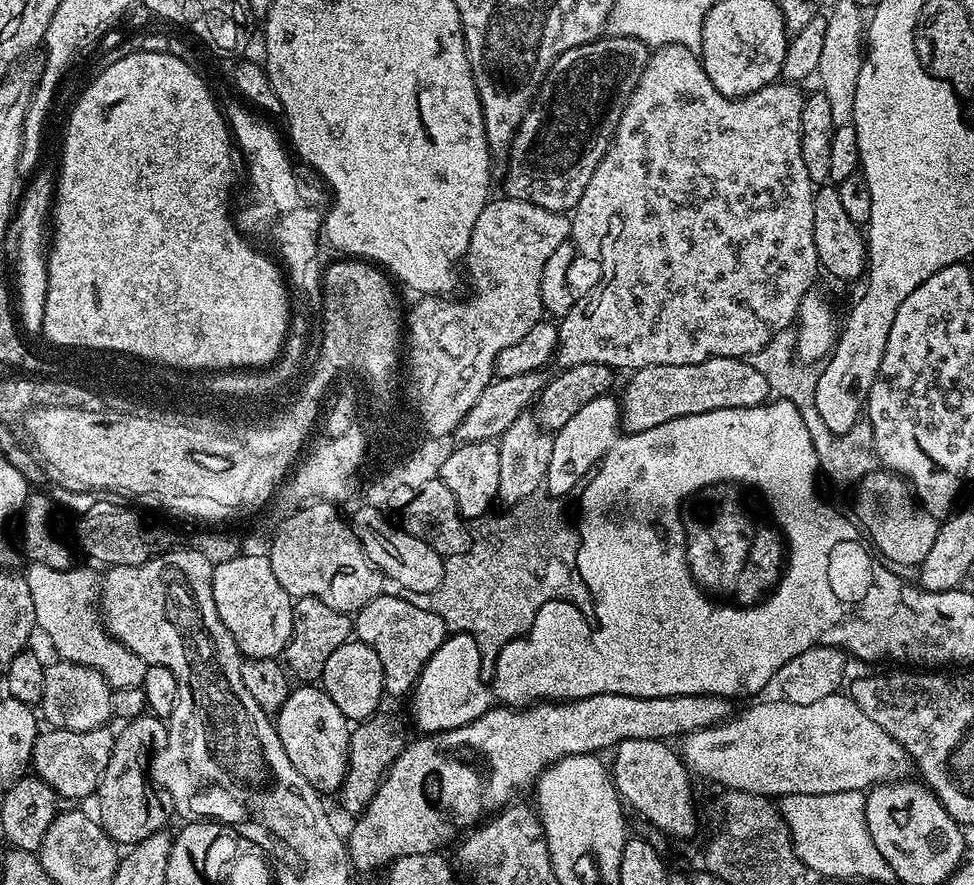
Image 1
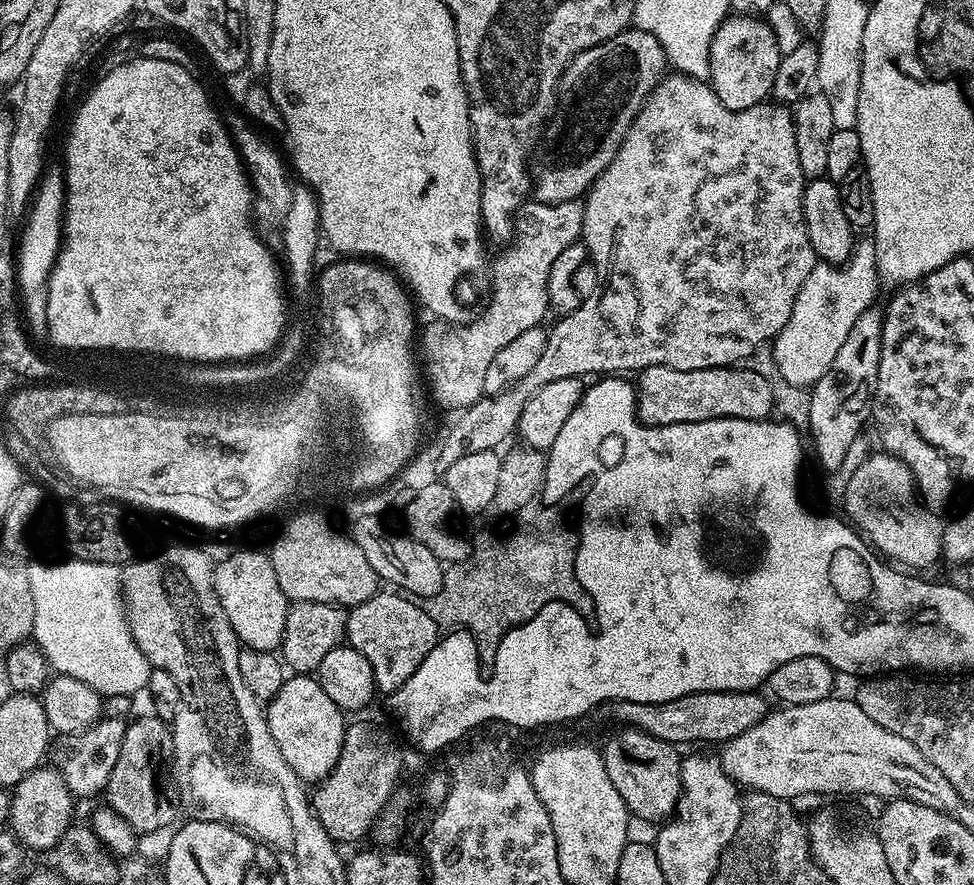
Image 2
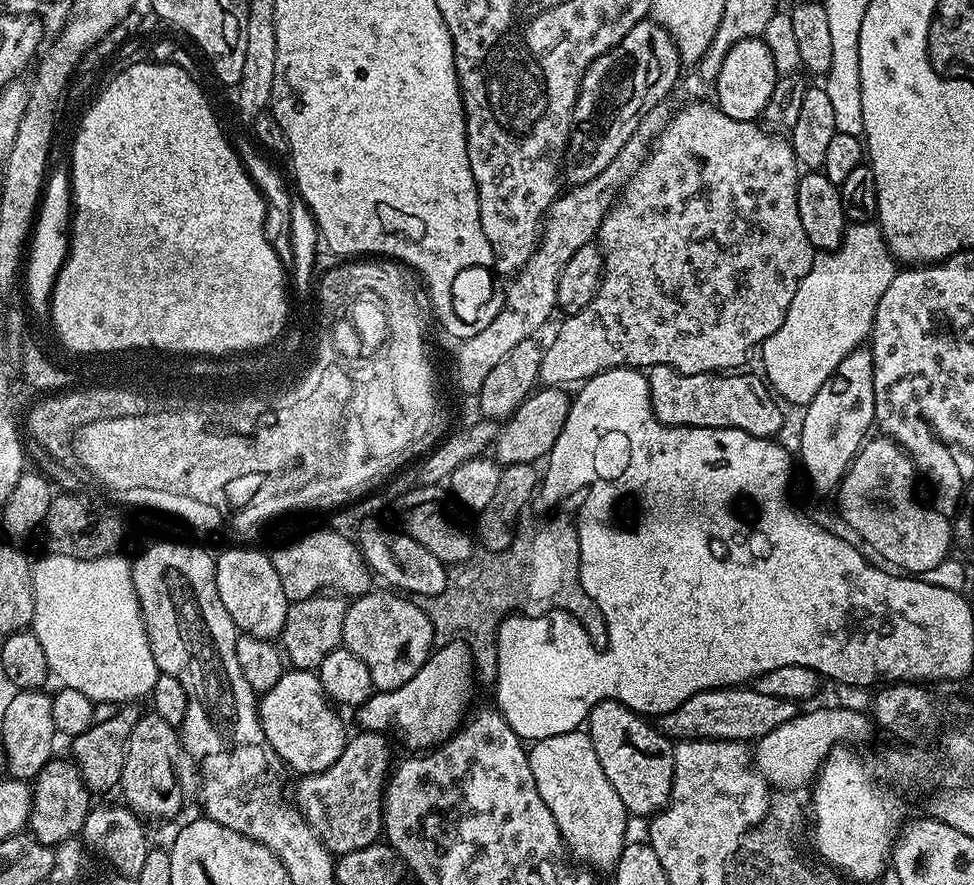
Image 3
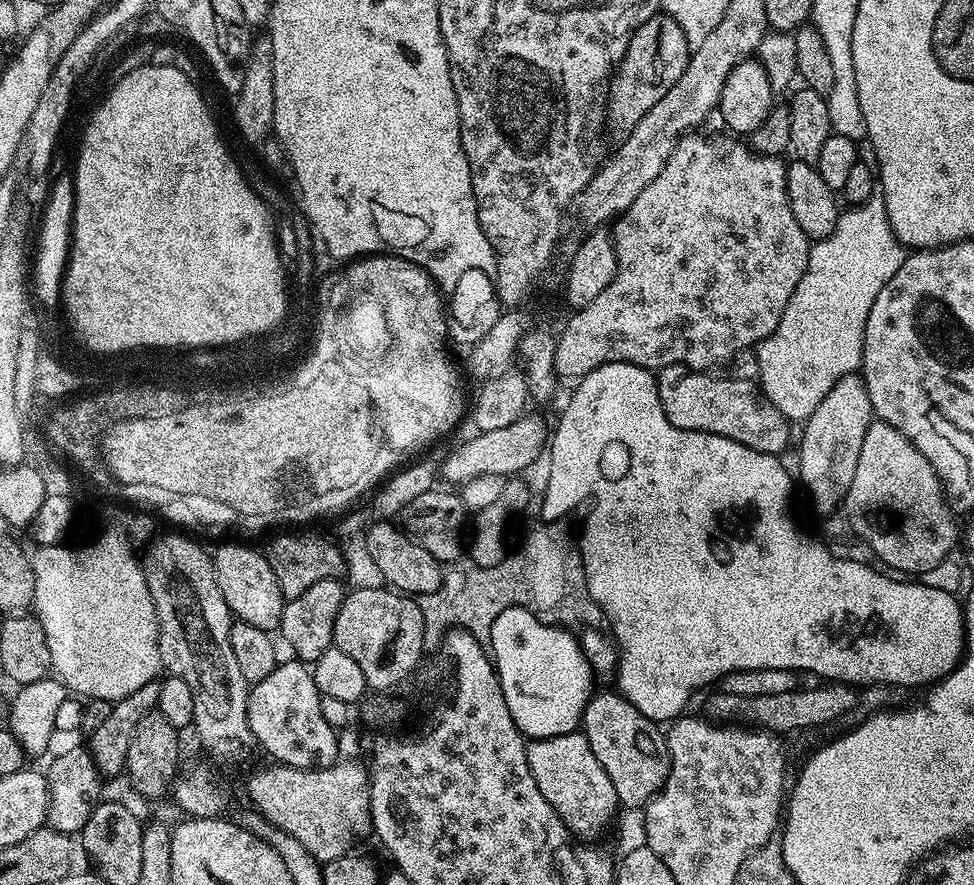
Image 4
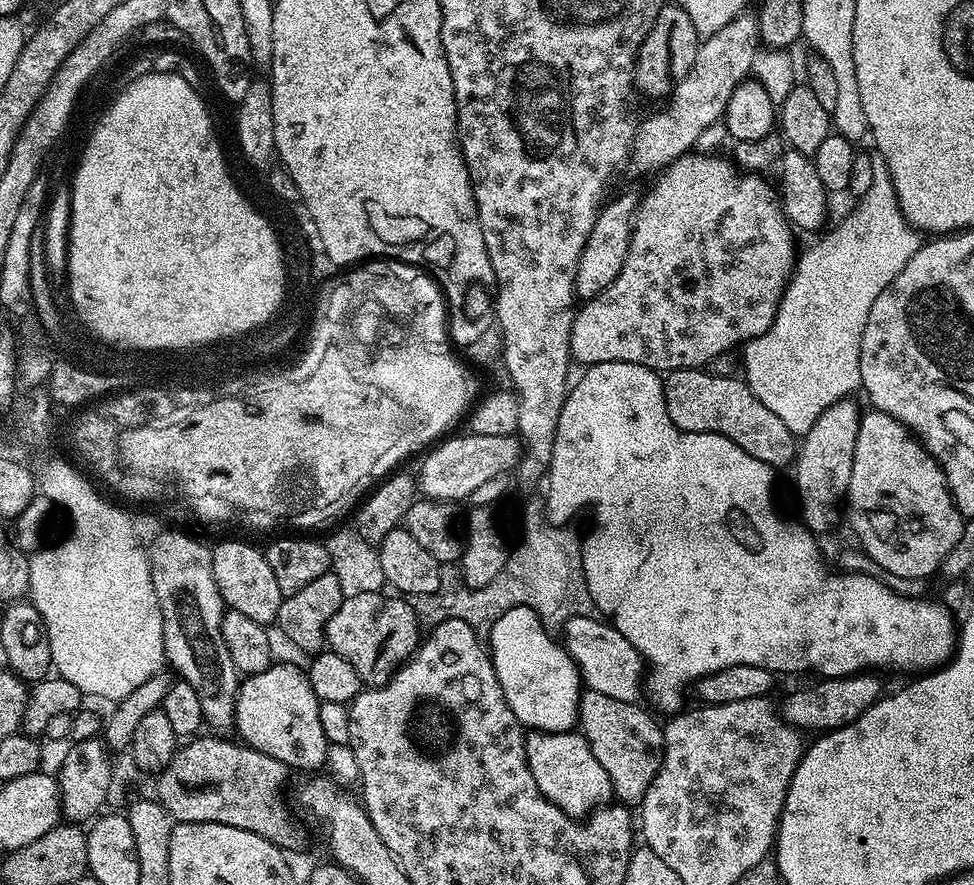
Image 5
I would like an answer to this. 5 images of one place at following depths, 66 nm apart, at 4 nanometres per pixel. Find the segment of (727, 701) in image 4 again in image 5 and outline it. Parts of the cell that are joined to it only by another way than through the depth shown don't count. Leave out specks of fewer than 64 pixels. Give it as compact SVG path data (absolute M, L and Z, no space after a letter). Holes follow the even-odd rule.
M857 674L854 676L830 676L817 679L817 684L809 688L800 688L792 692L779 705L778 711L787 724L797 730L811 734L827 734L836 728L854 722L871 704L876 703L882 695L880 680L876 674Z

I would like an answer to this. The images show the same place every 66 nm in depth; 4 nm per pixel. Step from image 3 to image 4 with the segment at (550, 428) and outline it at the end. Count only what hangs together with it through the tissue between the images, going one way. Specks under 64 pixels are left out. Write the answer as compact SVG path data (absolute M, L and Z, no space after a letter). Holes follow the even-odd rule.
M525 414L518 422L510 422L503 430L486 430L476 432L473 440L460 444L448 457L442 460L442 476L449 480L447 483L452 486L459 486L478 478L482 474L494 474L505 478L515 477L517 474L524 474L524 471L539 458L545 455L546 445L550 440L550 428L544 425L540 416Z

